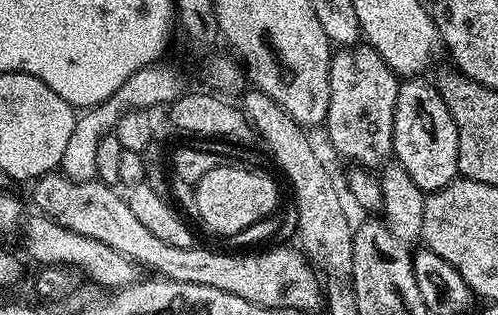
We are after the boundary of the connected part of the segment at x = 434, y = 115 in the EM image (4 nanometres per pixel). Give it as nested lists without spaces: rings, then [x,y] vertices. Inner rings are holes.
[[[411,77],[398,86],[396,109],[393,111],[393,149],[397,164],[424,193],[439,191],[458,175],[459,133],[454,118],[444,105],[437,88]]]

